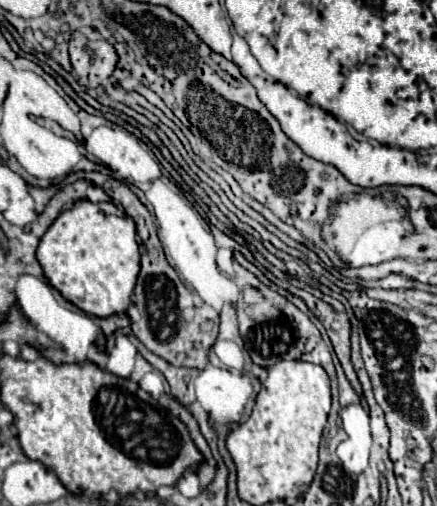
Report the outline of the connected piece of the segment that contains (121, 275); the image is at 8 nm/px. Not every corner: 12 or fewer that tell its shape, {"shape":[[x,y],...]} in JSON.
{"shape":[[78,201],[36,255],[84,313],[130,307],[140,273],[134,221]]}

